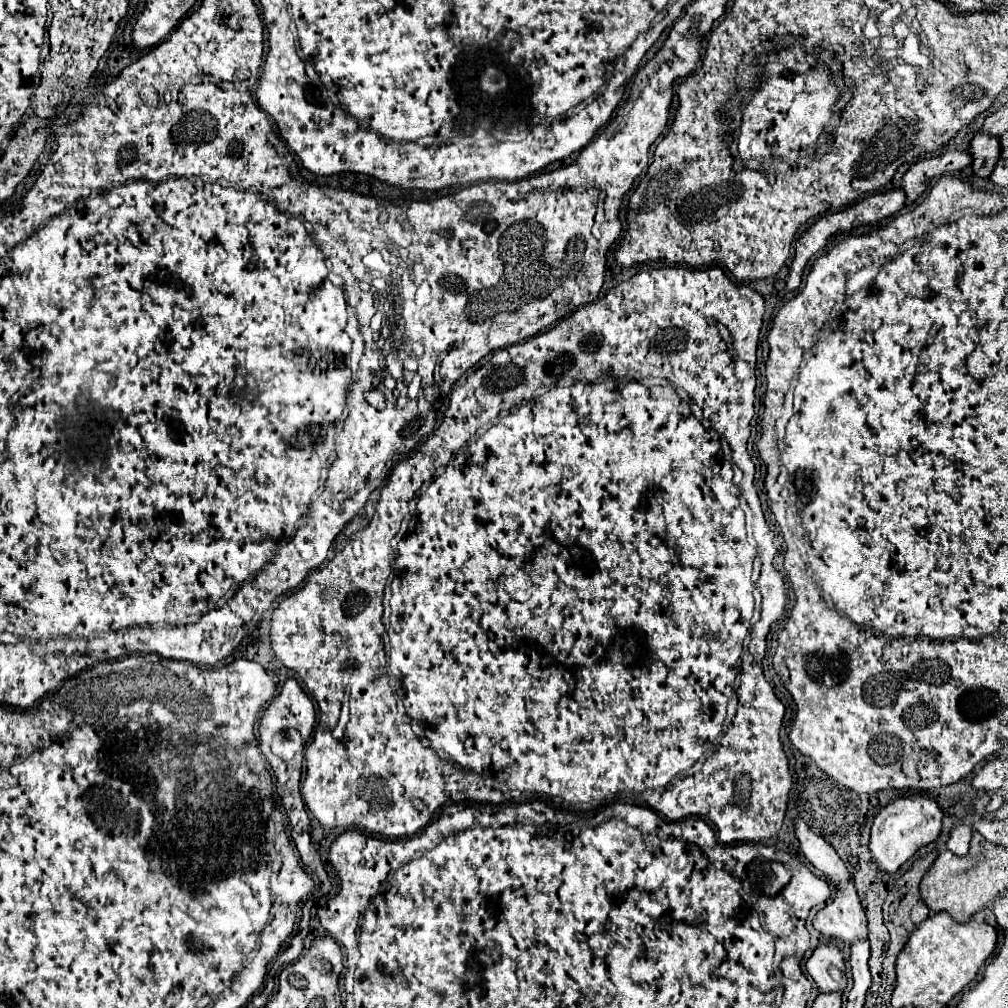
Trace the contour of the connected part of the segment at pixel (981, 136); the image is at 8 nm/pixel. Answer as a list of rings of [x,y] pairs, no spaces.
[[[978,131],[970,143],[972,167],[980,177],[990,177],[994,165],[1000,161],[1000,137],[994,137],[986,131]]]

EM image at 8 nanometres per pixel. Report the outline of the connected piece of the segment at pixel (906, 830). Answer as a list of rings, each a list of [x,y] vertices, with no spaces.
[[[922,795],[898,797],[888,803],[872,823],[870,853],[882,871],[894,873],[902,863],[906,863],[920,847],[936,841],[942,827],[942,809],[934,799]]]

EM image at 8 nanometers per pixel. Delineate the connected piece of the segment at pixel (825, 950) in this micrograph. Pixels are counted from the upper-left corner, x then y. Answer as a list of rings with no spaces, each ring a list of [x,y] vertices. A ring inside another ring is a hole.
[[[834,941],[818,945],[806,963],[806,971],[818,985],[820,993],[842,991],[846,987],[844,969],[846,969],[846,957]]]

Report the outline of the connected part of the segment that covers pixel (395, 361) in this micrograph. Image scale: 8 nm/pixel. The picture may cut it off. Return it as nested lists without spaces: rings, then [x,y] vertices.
[[[389,353],[386,356],[386,362],[387,362],[387,371],[392,375],[394,379],[399,379],[403,376],[403,364],[402,362],[397,358],[397,356],[394,353]]]

